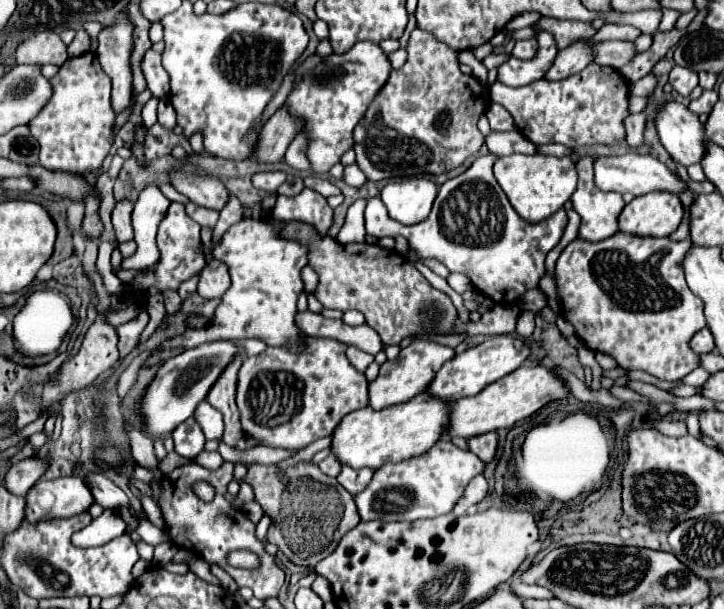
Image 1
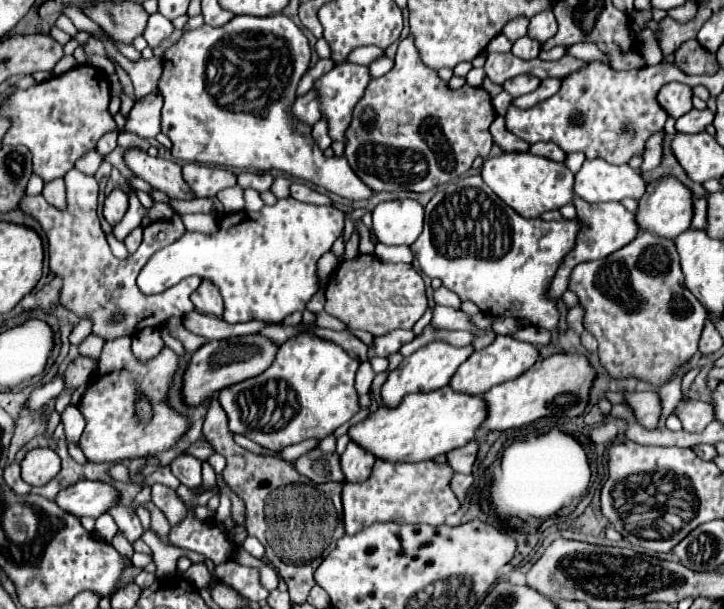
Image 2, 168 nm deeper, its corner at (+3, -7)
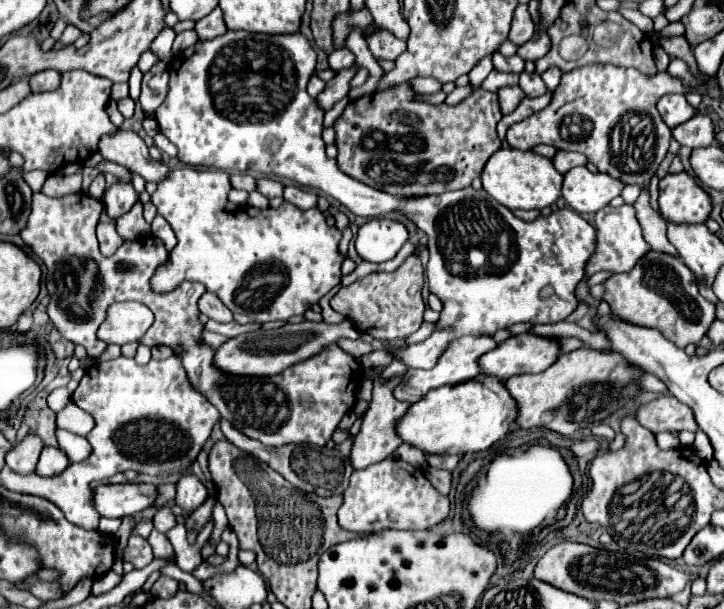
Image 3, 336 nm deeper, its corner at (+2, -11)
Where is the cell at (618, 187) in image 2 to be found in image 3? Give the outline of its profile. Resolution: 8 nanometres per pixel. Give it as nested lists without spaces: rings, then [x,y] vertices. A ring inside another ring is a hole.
[[[571,168],[565,174],[561,194],[569,208],[579,214],[591,214],[605,208],[611,198],[621,194],[621,190],[623,184],[607,174],[593,174],[587,168]]]

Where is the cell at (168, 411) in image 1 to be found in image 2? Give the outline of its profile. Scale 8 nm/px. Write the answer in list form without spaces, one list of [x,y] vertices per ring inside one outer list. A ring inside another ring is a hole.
[[[262,334],[238,336],[238,338],[230,338],[230,340],[218,340],[218,342],[206,342],[204,346],[200,346],[192,354],[190,362],[186,364],[186,370],[182,376],[182,388],[180,388],[182,402],[190,408],[196,408],[196,406],[204,404],[216,392],[220,392],[222,388],[262,374],[272,364],[276,350],[278,350],[278,346],[274,346]]]

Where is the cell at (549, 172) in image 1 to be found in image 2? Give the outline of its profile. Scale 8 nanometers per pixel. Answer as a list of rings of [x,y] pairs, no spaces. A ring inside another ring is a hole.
[[[528,152],[494,156],[484,164],[480,176],[496,196],[524,218],[538,218],[548,210],[558,210],[574,198],[574,174],[562,162],[552,162]]]

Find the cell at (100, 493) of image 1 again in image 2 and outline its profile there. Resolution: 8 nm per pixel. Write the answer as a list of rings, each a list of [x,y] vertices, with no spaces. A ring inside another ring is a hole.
[[[116,504],[116,506],[112,506],[112,508],[108,510],[108,514],[114,518],[114,522],[118,524],[120,532],[122,532],[130,542],[134,542],[134,540],[138,540],[138,538],[142,536],[144,530],[142,530],[140,520],[138,520],[138,516],[134,514],[132,508],[126,508],[124,504]]]

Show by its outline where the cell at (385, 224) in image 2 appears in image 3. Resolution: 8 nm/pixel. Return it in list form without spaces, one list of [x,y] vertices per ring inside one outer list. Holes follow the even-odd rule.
[[[373,218],[359,226],[355,250],[365,262],[381,264],[393,260],[407,242],[407,228],[389,218]]]

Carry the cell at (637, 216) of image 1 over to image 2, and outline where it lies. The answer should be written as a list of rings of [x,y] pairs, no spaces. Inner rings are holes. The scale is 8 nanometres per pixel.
[[[660,178],[650,182],[644,196],[638,200],[636,224],[642,230],[650,230],[660,238],[676,238],[678,234],[690,228],[690,218],[692,218],[690,190],[676,178]]]

